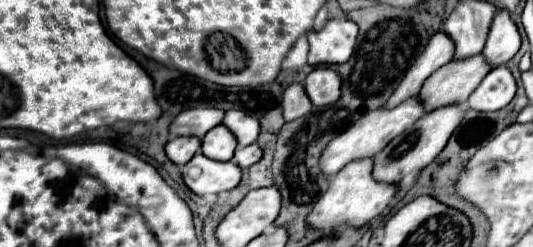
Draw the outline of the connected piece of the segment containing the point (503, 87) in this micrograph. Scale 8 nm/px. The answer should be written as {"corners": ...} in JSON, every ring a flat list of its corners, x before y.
{"corners":[[497,66,483,78,467,104,477,112,495,112,513,100,515,90,515,78,511,72,505,66]]}

